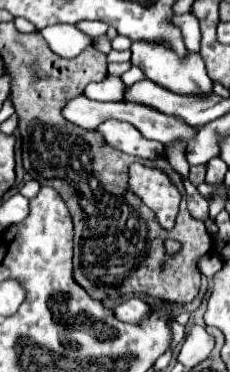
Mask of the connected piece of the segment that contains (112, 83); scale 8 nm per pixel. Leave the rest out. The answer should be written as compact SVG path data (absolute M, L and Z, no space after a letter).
M107 76L103 82L89 84L85 88L85 96L91 100L113 100L113 102L123 102L127 94L127 86L119 76Z

